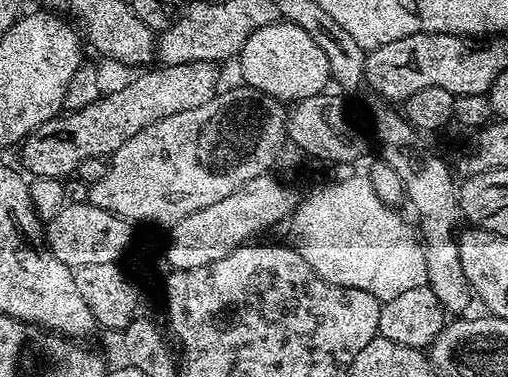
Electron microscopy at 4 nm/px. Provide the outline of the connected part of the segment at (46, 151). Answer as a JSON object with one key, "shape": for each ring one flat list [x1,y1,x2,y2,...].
{"shape":[[195,61,181,65,160,65,143,70,142,75,134,78,130,83,108,94,103,94,98,100,76,110,71,110,52,117,42,127,38,127,21,142,22,163,30,171,33,178,61,180,71,176,79,163,85,159,103,157,107,158,116,153,119,147,133,138,138,131,144,130,152,123,160,122,170,115,181,111,194,110,202,107,216,96,218,86,217,66,210,61]]}

